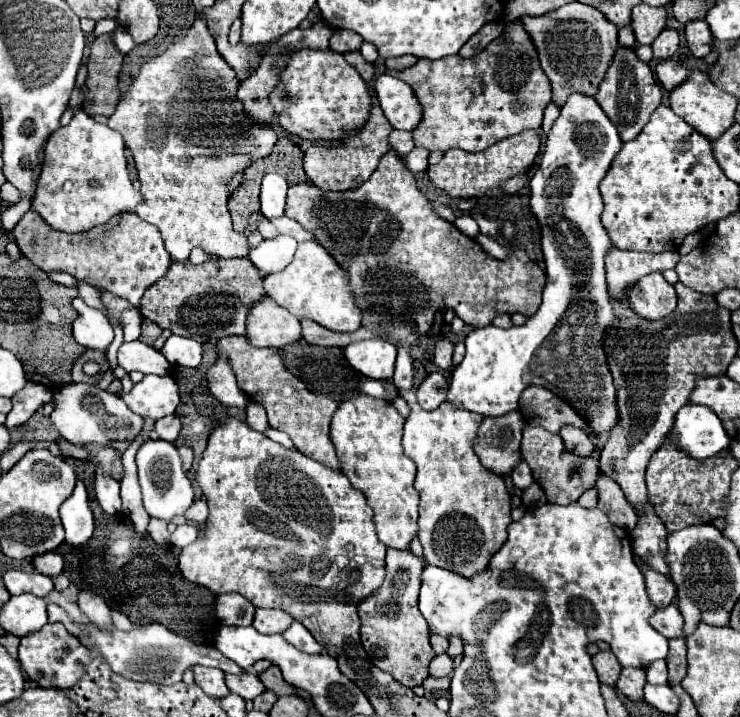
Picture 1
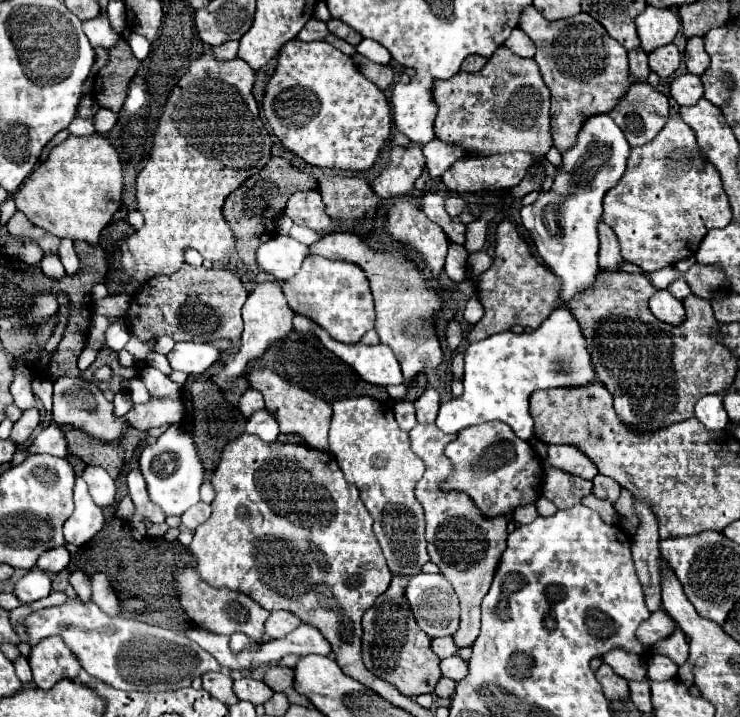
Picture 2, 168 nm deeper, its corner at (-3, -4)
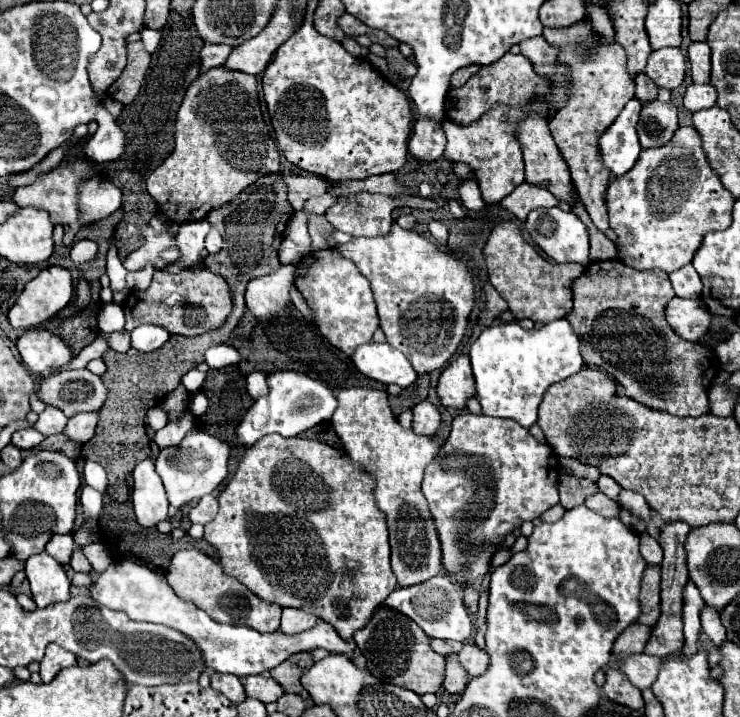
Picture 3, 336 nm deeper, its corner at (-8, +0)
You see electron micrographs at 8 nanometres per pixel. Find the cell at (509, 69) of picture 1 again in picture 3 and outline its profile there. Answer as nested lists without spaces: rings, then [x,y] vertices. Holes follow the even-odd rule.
[[[506,52],[498,62],[490,66],[482,66],[478,74],[474,74],[464,86],[448,90],[446,96],[446,118],[454,124],[472,124],[478,120],[478,116],[486,114],[494,106],[510,106],[510,108],[522,108],[524,116],[516,126],[516,140],[522,146],[524,164],[526,164],[526,182],[538,188],[550,190],[558,200],[572,202],[572,182],[568,166],[556,148],[552,134],[548,130],[548,102],[546,96],[552,90],[552,82],[546,76],[540,76],[534,72],[532,62],[522,54],[510,54]]]

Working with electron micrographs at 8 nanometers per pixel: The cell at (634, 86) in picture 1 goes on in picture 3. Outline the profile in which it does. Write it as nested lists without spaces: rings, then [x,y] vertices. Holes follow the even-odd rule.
[[[648,102],[640,110],[640,120],[638,120],[638,138],[642,148],[654,148],[654,146],[664,146],[674,130],[678,128],[678,116],[676,116],[676,106],[670,102]]]

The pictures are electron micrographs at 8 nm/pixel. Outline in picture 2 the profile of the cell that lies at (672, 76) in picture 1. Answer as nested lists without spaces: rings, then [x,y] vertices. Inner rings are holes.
[[[681,74],[671,82],[671,96],[679,106],[695,106],[703,98],[703,84],[699,76]]]

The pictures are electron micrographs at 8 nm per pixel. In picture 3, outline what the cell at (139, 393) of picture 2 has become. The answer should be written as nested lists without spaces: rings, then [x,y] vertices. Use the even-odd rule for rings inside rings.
[[[152,406],[146,416],[148,416],[148,424],[150,424],[152,430],[160,430],[160,428],[164,428],[168,424],[168,416],[162,410],[162,406]]]

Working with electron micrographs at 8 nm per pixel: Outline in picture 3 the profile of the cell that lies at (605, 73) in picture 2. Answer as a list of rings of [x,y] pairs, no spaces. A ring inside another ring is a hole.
[[[580,20],[568,28],[544,28],[542,36],[550,42],[550,46],[558,48],[558,62],[564,64],[568,70],[566,76],[570,78],[568,100],[554,118],[550,118],[550,132],[570,168],[572,184],[586,206],[590,220],[602,234],[606,234],[610,224],[602,196],[608,186],[610,172],[602,166],[596,140],[622,112],[622,106],[634,98],[634,78],[626,70],[626,50],[618,42],[606,42],[606,38],[602,38],[588,20]]]

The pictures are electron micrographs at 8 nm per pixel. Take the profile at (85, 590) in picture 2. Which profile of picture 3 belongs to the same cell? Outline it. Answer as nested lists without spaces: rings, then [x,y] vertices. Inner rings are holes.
[[[78,548],[74,554],[72,554],[70,566],[74,568],[74,572],[92,572],[92,566],[90,566],[90,562],[86,560],[86,556],[82,554],[82,550],[80,550],[80,548]]]

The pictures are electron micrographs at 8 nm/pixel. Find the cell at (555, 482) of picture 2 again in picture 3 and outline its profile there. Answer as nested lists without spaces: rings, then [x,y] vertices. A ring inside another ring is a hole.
[[[560,474],[558,492],[560,492],[560,504],[566,510],[570,510],[574,506],[580,506],[586,500],[586,496],[598,492],[598,486],[586,478],[576,478],[572,474]]]

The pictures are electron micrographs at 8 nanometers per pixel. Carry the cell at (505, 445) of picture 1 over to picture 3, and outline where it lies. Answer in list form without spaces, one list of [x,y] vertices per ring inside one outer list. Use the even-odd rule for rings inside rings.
[[[470,412],[454,418],[446,446],[442,448],[440,458],[428,466],[422,482],[422,492],[430,504],[442,542],[442,566],[454,582],[478,586],[490,568],[490,558],[486,558],[486,554],[480,554],[474,560],[466,558],[466,550],[470,546],[478,546],[480,542],[498,542],[524,520],[538,518],[544,510],[558,504],[558,466],[556,452],[546,444],[540,444],[530,430],[518,426],[514,420]]]

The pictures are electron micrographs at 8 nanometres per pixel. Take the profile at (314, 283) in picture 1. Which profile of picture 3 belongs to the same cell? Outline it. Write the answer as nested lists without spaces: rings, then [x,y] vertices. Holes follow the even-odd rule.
[[[334,248],[314,252],[312,262],[306,266],[306,276],[304,264],[298,266],[294,284],[300,294],[304,294],[304,300],[314,312],[314,322],[332,346],[350,356],[356,346],[372,340],[372,334],[378,328],[374,294],[366,276],[362,276],[348,258],[342,258]]]

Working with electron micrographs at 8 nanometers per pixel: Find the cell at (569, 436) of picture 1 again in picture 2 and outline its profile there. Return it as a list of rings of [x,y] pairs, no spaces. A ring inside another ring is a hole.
[[[549,446],[547,462],[549,466],[555,466],[563,472],[575,474],[585,480],[591,480],[593,476],[597,476],[597,468],[593,466],[593,462],[583,458],[583,454],[571,446]]]

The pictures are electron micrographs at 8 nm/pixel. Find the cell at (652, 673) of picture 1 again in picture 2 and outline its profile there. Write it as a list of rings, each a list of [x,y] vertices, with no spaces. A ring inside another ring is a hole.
[[[651,656],[649,658],[649,680],[669,680],[677,678],[677,664],[667,656]]]

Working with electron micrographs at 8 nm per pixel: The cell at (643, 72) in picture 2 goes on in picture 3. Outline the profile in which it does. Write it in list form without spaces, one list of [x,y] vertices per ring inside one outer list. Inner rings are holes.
[[[638,74],[636,76],[636,98],[642,102],[650,102],[656,98],[656,94],[658,94],[658,86],[654,86],[654,82],[646,78],[646,74]]]

